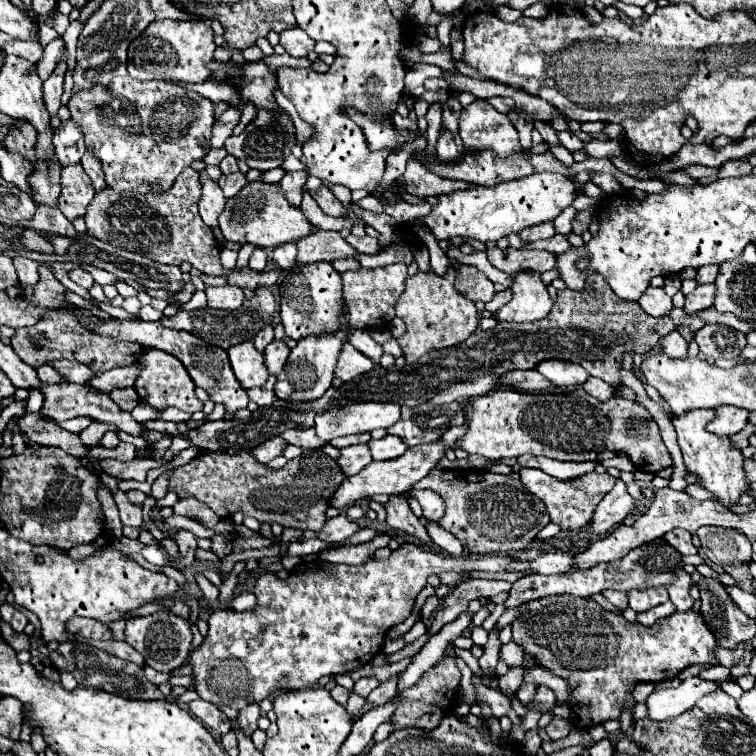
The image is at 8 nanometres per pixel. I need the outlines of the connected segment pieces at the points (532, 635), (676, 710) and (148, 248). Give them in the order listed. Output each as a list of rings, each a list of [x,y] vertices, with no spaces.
[[[550,595],[536,601],[528,601],[520,605],[520,611],[522,615],[512,623],[512,639],[518,645],[522,645],[526,653],[532,653],[538,665],[552,669],[556,675],[560,675],[570,683],[572,701],[574,701],[572,711],[578,717],[578,727],[582,729],[604,723],[608,719],[620,719],[624,707],[628,707],[632,715],[632,709],[636,705],[632,691],[640,681],[660,683],[664,679],[672,679],[692,663],[718,665],[716,661],[718,639],[706,625],[702,613],[694,609],[684,613],[674,613],[662,621],[656,621],[652,627],[640,623],[628,623],[620,613],[604,611],[592,599],[582,599],[572,595]]]
[[[690,677],[686,681],[682,681],[680,687],[672,689],[656,689],[648,699],[648,713],[650,719],[656,721],[664,721],[668,717],[676,717],[688,709],[692,709],[696,705],[698,699],[706,697],[708,693],[714,693],[720,685],[716,681],[706,681],[700,677]]]
[[[184,169],[178,179],[174,181],[170,191],[164,193],[146,193],[146,195],[130,195],[130,193],[116,193],[104,189],[94,195],[88,211],[84,215],[88,233],[96,239],[110,241],[112,245],[142,253],[158,263],[180,265],[184,261],[192,263],[198,271],[206,275],[222,275],[228,283],[242,287],[242,289],[258,289],[258,287],[272,287],[278,283],[280,271],[256,271],[250,267],[244,269],[224,269],[220,263],[220,245],[214,239],[214,233],[198,213],[198,201],[202,197],[202,183],[200,173]]]

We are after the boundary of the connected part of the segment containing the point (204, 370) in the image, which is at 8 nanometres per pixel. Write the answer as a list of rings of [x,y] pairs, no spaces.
[[[102,321],[100,325],[92,325],[88,323],[88,327],[94,333],[102,333],[102,335],[110,335],[110,337],[118,337],[124,341],[138,341],[144,347],[154,347],[154,349],[162,349],[174,357],[178,357],[182,361],[182,365],[186,367],[186,371],[190,373],[192,381],[196,383],[196,387],[202,387],[208,391],[210,399],[214,403],[222,403],[226,407],[226,415],[224,419],[232,419],[234,411],[242,409],[248,405],[248,395],[246,389],[240,385],[240,381],[236,381],[232,369],[230,369],[230,361],[228,361],[228,353],[222,347],[216,345],[208,345],[204,343],[200,337],[188,333],[188,331],[174,331],[174,329],[166,329],[162,327],[158,321]]]

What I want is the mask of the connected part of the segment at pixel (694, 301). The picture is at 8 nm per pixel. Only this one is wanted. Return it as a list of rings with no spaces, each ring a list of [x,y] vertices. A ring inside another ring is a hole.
[[[700,283],[690,295],[686,295],[684,311],[696,313],[696,311],[700,311],[700,309],[712,307],[714,297],[716,297],[716,285],[714,285],[714,283]]]

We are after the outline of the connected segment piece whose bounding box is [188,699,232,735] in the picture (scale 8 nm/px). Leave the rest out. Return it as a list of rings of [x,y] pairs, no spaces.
[[[194,699],[194,701],[188,703],[188,709],[196,717],[200,717],[200,721],[204,725],[208,725],[210,729],[214,729],[218,735],[224,735],[224,733],[228,733],[232,729],[230,719],[216,705],[210,705],[210,703],[202,701],[202,699]]]

